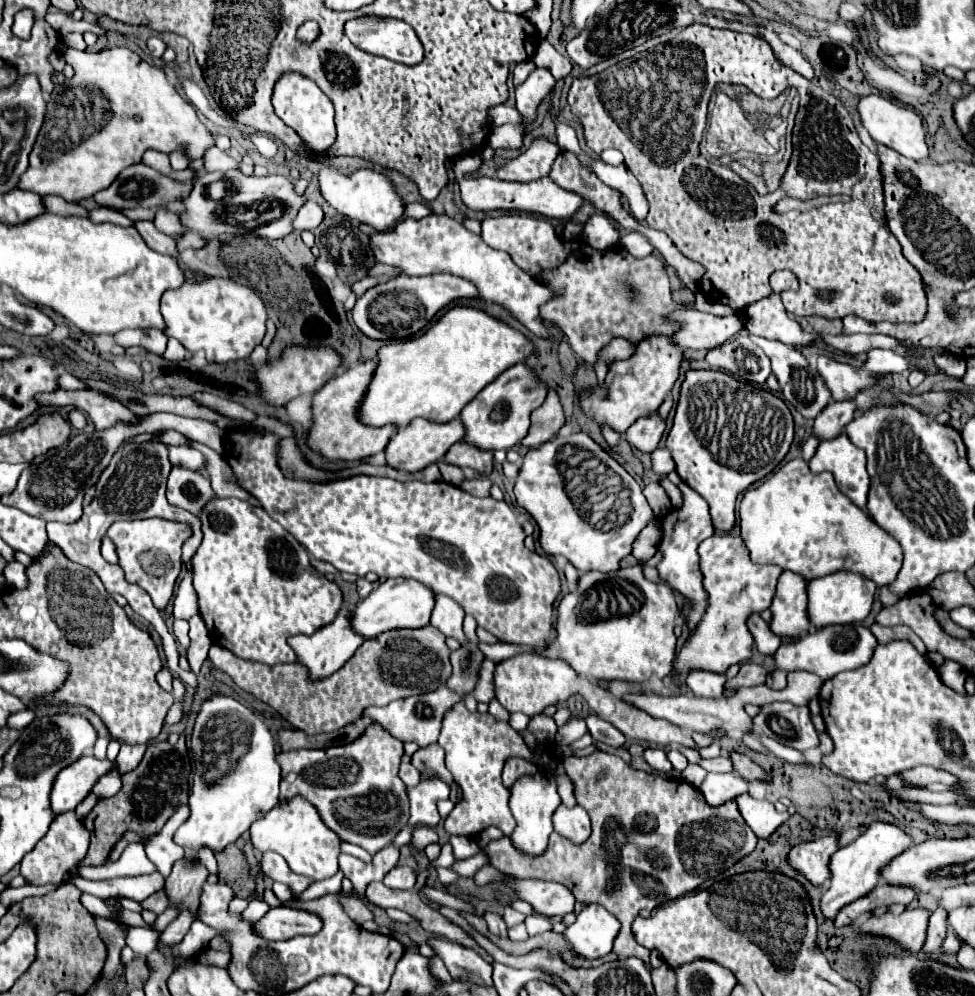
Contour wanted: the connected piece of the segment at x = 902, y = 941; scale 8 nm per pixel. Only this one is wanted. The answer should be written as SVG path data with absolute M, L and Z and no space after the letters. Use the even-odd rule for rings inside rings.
M904 910L898 916L886 912L882 916L870 916L864 920L858 932L888 938L906 952L918 952L926 938L928 916L930 914L926 910Z

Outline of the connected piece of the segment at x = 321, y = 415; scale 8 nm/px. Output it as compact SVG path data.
M362 362L344 374L336 376L334 380L326 382L324 388L320 388L314 398L312 398L312 426L308 430L306 446L320 454L326 456L330 462L354 462L354 460L364 460L368 456L376 456L382 452L390 440L390 436L396 432L394 426L382 426L382 428L370 428L364 426L356 420L354 412L356 406L372 378L372 372L376 368L374 362Z

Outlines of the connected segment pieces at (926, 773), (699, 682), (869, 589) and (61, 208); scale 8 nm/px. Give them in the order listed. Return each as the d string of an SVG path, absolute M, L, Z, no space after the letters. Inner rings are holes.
M920 766L920 768L914 768L914 770L902 772L902 774L898 774L898 776L900 776L902 782L912 784L912 786L918 786L918 788L926 788L926 786L936 783L954 786L958 782L952 774L934 770L934 768L930 768L930 766Z
M694 670L686 676L688 688L698 698L720 698L724 694L724 680L726 678L722 674L712 674L702 670Z
M836 572L824 578L808 582L808 618L814 628L824 628L830 624L852 624L862 622L872 608L876 584L860 574Z
M50 196L50 198L42 198L44 200L44 208L50 214L58 214L58 216L80 216L86 218L88 216L88 208L76 204L76 202L68 202L64 198L58 196Z

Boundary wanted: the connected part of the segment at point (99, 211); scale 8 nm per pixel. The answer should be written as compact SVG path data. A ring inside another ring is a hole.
M94 208L90 212L90 220L92 222L112 222L112 224L120 224L120 226L134 226L134 220L126 218L122 212L112 210L112 208Z

